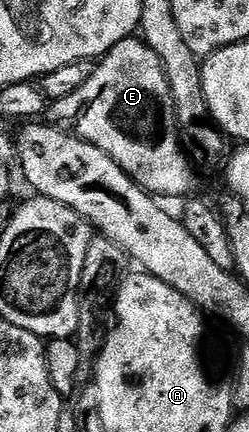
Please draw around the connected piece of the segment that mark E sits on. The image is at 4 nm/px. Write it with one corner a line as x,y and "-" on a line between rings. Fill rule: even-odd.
134,36
115,44
105,53
104,58
94,65
91,76
83,88
75,88
71,96
63,96
52,103
47,110
47,118
52,125
64,131
72,132
87,144
111,158
152,196
165,198
181,198
194,193
193,185
197,182
194,163
187,153
183,139
177,129
177,116
173,113
173,97
171,84
167,84
167,76
163,72
163,64
155,52
140,37

